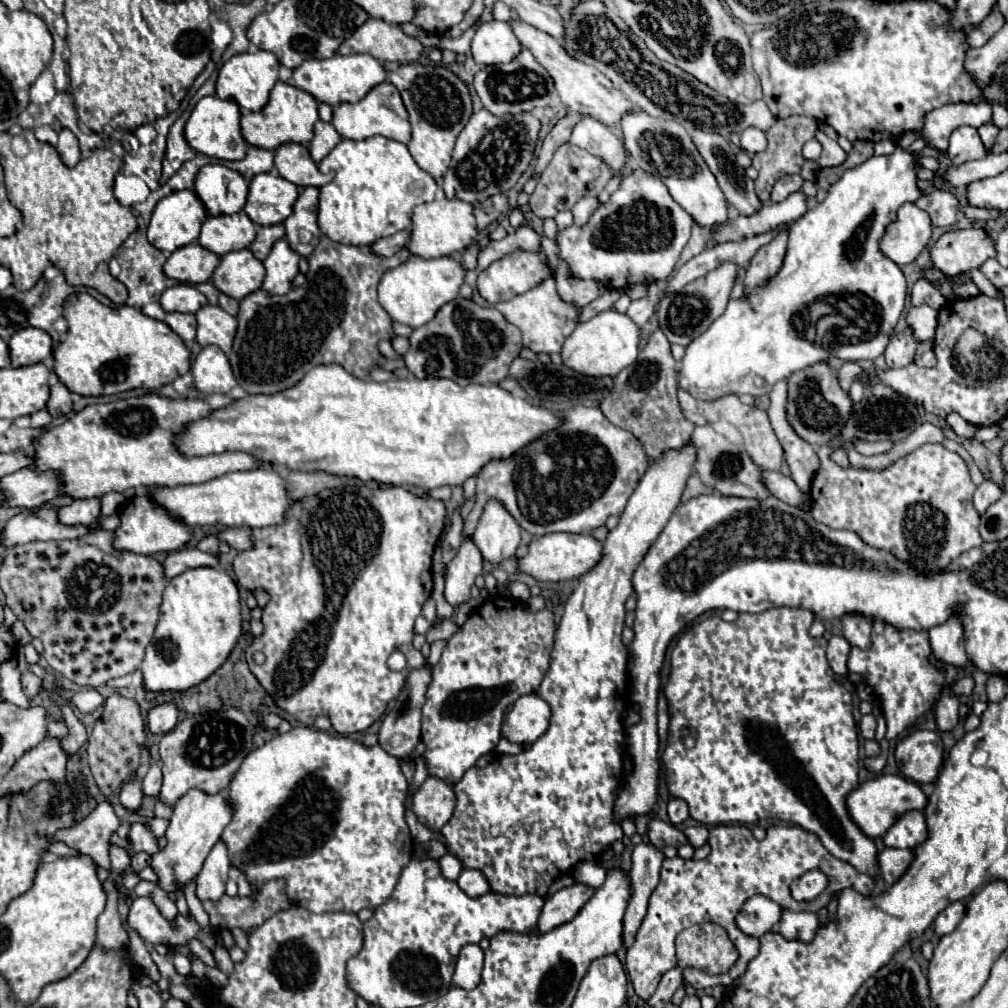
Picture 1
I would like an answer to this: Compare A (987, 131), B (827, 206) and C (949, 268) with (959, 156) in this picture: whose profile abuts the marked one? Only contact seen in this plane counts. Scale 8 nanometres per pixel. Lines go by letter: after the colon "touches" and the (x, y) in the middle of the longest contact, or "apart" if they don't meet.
A: touches (981, 140)
B: apart
C: apart

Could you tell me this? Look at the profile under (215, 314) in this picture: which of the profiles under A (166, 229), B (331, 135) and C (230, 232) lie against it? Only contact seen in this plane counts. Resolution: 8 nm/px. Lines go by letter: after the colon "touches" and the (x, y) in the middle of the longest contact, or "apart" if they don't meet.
A: apart
B: apart
C: apart

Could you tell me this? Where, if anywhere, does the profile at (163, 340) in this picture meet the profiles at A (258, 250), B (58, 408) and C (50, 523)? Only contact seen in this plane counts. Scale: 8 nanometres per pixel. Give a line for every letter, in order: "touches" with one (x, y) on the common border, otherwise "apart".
A: apart
B: touches (66, 386)
C: apart

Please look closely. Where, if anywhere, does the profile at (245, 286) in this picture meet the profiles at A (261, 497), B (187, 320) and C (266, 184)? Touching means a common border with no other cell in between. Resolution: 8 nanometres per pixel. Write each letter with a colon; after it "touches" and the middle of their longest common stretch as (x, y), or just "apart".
A: apart
B: apart
C: apart

